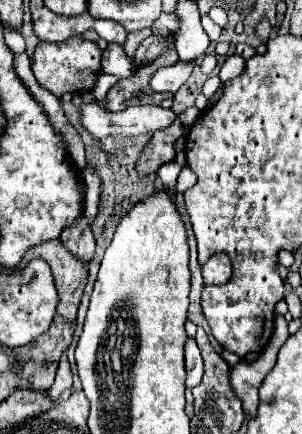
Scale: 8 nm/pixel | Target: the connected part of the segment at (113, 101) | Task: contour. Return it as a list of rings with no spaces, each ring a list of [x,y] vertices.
[[[169,44],[165,48],[165,52],[161,56],[157,56],[153,62],[139,66],[131,78],[119,80],[107,94],[107,110],[125,110],[129,106],[137,106],[137,104],[161,104],[165,98],[169,98],[167,94],[157,94],[149,88],[149,80],[151,76],[161,68],[161,66],[169,66],[175,64],[177,52],[175,48]]]

